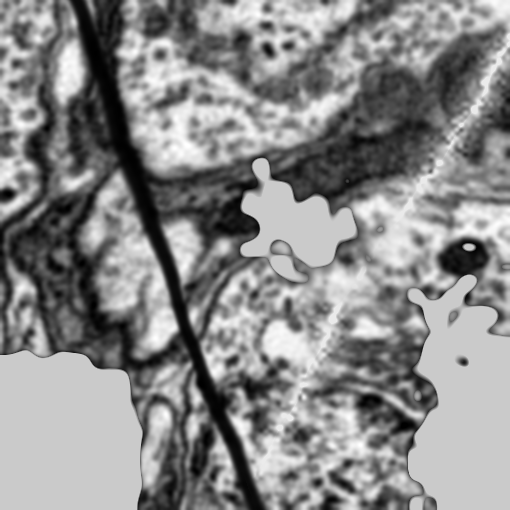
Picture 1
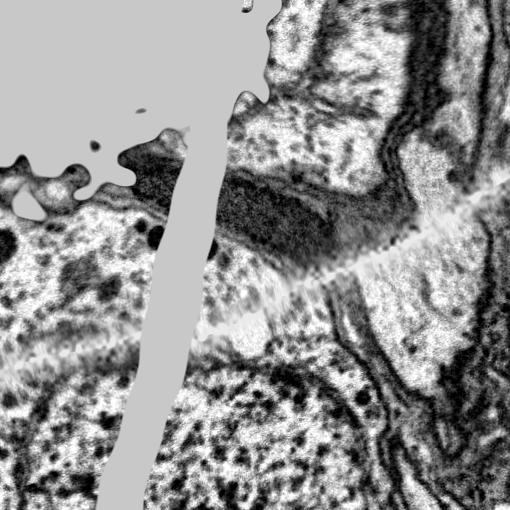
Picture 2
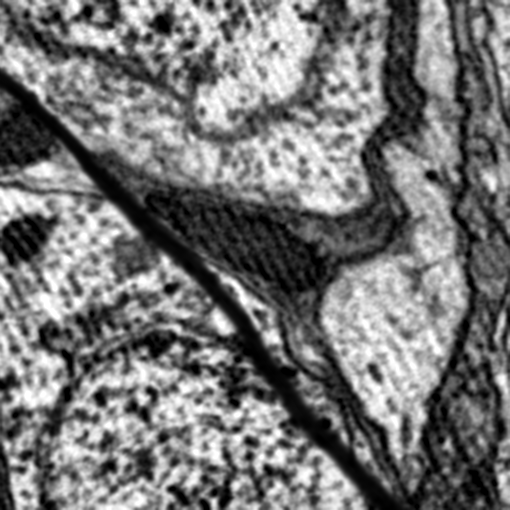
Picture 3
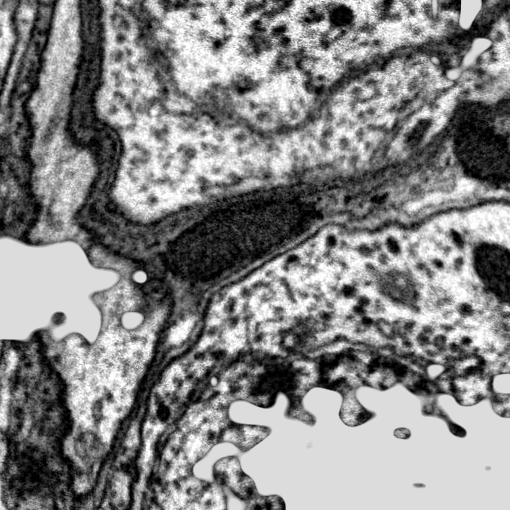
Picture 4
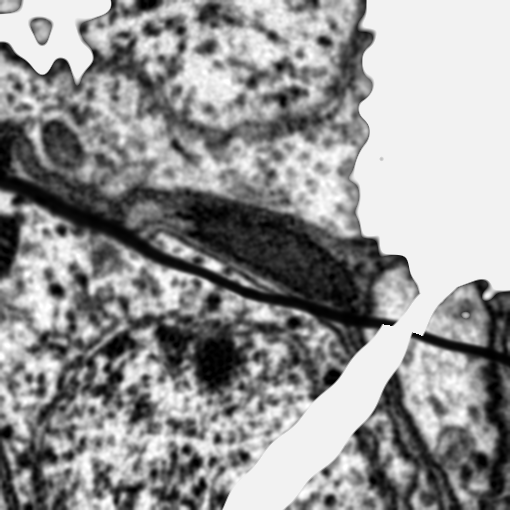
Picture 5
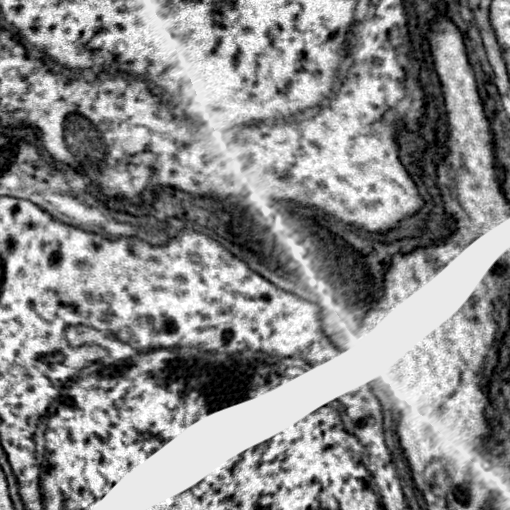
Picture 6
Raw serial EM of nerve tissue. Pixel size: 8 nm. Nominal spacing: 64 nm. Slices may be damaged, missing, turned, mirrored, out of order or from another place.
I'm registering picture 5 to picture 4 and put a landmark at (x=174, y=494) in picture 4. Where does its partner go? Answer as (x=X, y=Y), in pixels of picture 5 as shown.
(x=347, y=492)

